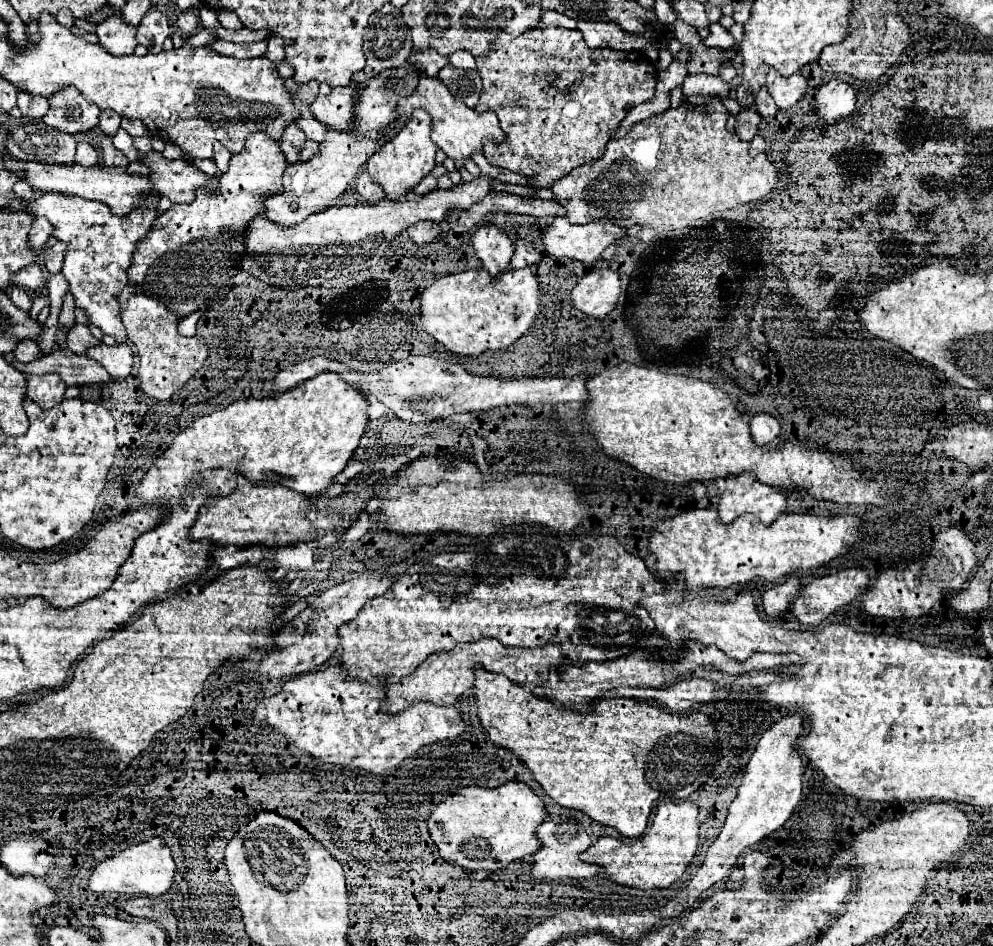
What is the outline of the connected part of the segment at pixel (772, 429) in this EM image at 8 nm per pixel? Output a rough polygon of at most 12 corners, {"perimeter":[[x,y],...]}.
{"perimeter":[[770,414],[750,420],[750,434],[758,446],[780,436],[780,424]]}

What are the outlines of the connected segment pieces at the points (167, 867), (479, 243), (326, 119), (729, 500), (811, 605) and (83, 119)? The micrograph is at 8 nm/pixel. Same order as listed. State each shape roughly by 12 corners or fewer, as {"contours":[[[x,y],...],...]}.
{"contours":[[[162,838],[100,862],[94,892],[160,896],[176,866]],[[494,224],[472,236],[476,256],[492,276],[514,254],[512,240]],[[358,86],[318,96],[314,116],[330,128],[352,130]],[[752,474],[728,476],[718,518],[772,524],[786,496]],[[860,568],[804,586],[792,612],[818,626],[870,586]],[[78,90],[52,96],[42,120],[66,134],[98,124],[98,106]]]}

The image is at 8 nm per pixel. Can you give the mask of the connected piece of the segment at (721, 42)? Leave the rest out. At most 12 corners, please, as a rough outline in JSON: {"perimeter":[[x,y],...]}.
{"perimeter":[[710,24],[712,34],[706,46],[730,48],[730,32],[720,24]]}

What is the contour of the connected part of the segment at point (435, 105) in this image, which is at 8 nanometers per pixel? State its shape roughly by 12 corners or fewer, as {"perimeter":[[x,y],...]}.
{"perimeter":[[420,76],[396,107],[432,116],[432,140],[454,162],[472,160],[484,140],[506,140],[498,116],[452,98],[438,78]]}

